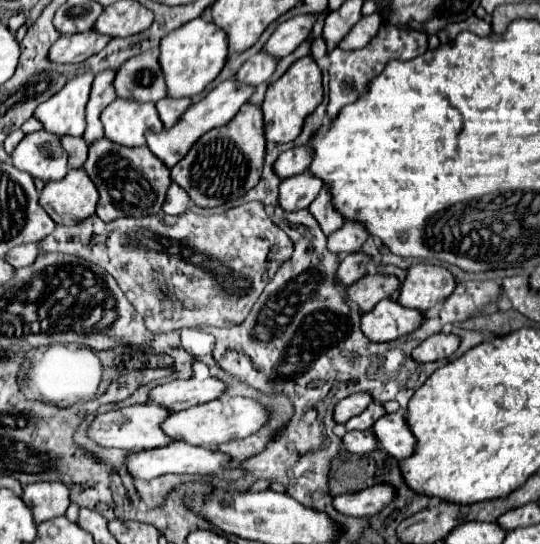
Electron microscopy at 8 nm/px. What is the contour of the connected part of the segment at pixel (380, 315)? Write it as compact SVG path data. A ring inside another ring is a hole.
M392 299L380 301L372 311L362 315L362 331L376 343L394 341L412 333L424 323L424 315L416 309L406 309Z

